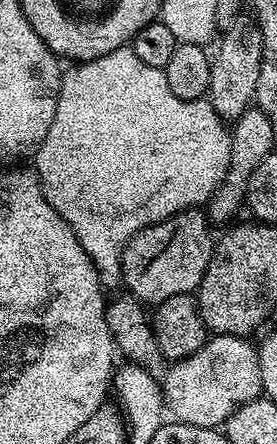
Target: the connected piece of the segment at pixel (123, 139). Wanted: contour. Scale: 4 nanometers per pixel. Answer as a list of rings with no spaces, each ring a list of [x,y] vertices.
[[[133,49],[113,50],[108,52],[108,56],[79,62],[69,68],[71,70],[67,69],[62,76],[56,104],[56,116],[52,116],[52,128],[48,128],[48,136],[44,136],[44,144],[40,144],[37,154],[33,155],[32,166],[42,181],[42,191],[48,204],[52,204],[52,208],[56,208],[56,212],[65,220],[68,228],[72,228],[72,232],[76,232],[76,240],[80,240],[80,248],[84,248],[84,252],[88,252],[103,287],[121,287],[123,285],[122,253],[127,244],[138,235],[138,232],[149,226],[155,226],[158,222],[168,220],[173,214],[179,214],[181,210],[201,207],[208,203],[217,191],[228,173],[231,131],[228,129],[227,123],[212,108],[209,100],[205,97],[196,100],[180,100],[180,96],[175,96],[172,88],[168,88],[165,69],[161,66],[144,64],[144,60],[140,60],[140,56],[136,56]]]

